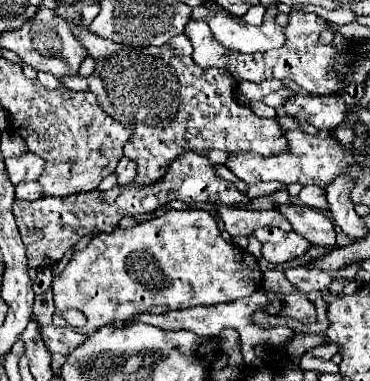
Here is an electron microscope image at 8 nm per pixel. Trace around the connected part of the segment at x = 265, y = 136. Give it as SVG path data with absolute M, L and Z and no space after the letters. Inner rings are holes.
M67 21L77 41L87 49L89 57L95 59L95 71L89 77L77 75L65 75L61 83L67 89L73 91L91 91L97 95L97 101L101 109L111 115L115 121L133 127L133 137L125 143L123 155L137 161L137 185L149 185L163 177L169 163L181 155L183 151L197 151L199 155L207 155L209 149L221 149L221 151L255 151L259 155L279 155L285 151L285 129L281 129L281 123L273 119L261 119L257 117L249 107L235 101L235 89L237 81L229 71L225 69L203 69L193 63L191 51L193 45L189 43L187 35L177 35L169 43L161 47L125 47L123 43L109 43L109 39L101 39L99 35L93 35L85 25L77 21Z

